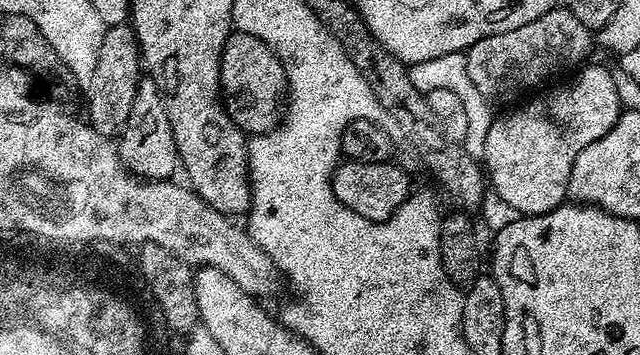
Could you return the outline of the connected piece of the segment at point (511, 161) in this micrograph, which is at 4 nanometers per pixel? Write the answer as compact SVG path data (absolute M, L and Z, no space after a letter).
M586 66L572 82L531 96L536 98L528 97L524 106L493 119L487 126L481 162L493 194L516 210L516 215L544 214L564 205L573 160L593 140L601 140L619 119L619 86L614 76L603 66Z

